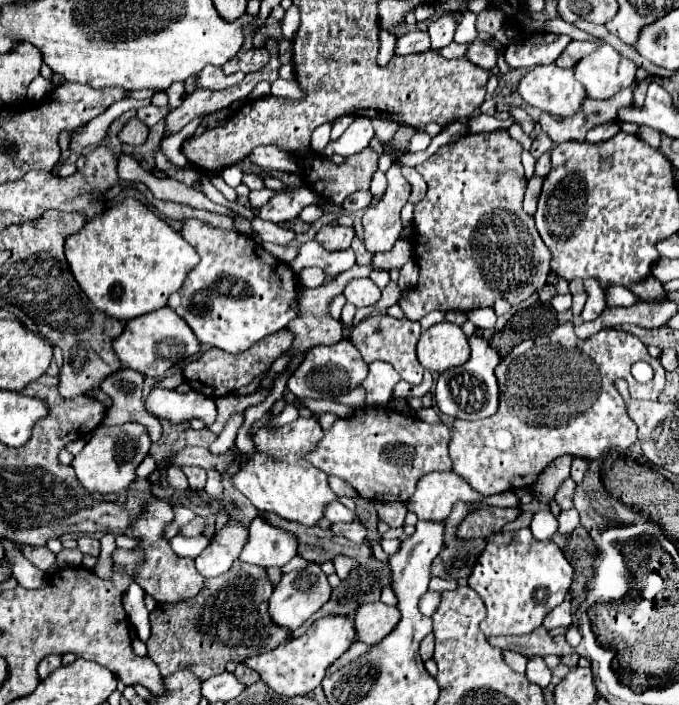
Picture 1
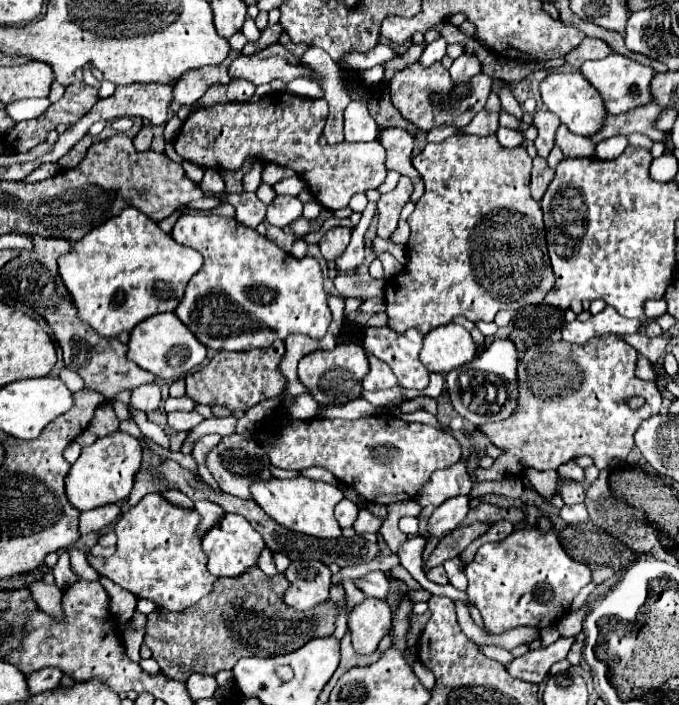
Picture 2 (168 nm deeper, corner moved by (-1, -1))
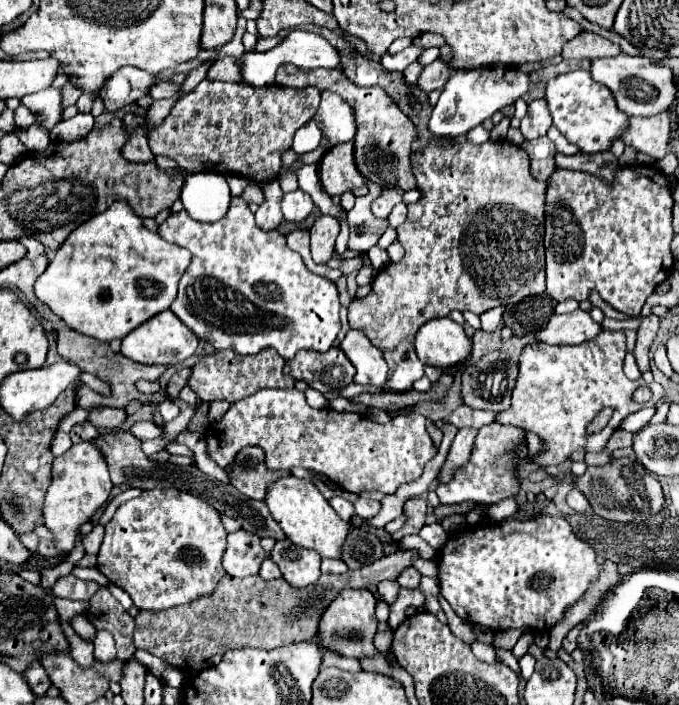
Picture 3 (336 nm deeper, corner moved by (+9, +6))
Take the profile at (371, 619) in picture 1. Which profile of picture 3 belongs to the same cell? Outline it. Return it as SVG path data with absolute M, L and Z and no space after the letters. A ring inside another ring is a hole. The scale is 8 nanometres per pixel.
M347 588L345 592L341 592L321 616L321 628L319 628L321 646L337 650L339 654L351 658L373 656L375 654L373 636L377 632L375 606L377 606L377 598L365 588Z

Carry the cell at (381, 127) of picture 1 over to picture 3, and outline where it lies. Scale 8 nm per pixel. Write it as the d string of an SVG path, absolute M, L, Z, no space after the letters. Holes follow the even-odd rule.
M281 64L281 68L277 68L275 82L279 86L293 86L293 88L315 86L319 90L337 92L357 112L359 132L355 134L355 162L357 162L357 168L363 172L363 176L371 182L381 184L383 188L389 188L389 186L397 186L401 190L415 188L415 178L409 170L409 154L415 142L415 126L397 108L397 104L385 94L385 90L377 86L361 88L353 84L341 68L315 68L315 72L301 72L299 68L295 68L295 72L289 74L287 64Z

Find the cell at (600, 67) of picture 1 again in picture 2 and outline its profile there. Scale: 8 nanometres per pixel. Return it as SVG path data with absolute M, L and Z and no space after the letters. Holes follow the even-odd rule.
M611 53L607 59L601 61L587 61L581 67L581 73L585 75L585 79L603 95L605 103L607 103L607 111L611 115L619 115L619 113L627 113L633 111L637 107L649 105L653 103L653 95L651 95L651 79L655 75L655 69L645 67L637 61L631 61L629 57L623 57L619 53Z

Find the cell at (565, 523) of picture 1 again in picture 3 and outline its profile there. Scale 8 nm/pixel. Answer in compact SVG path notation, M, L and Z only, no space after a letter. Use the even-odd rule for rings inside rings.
M573 488L573 490L567 494L567 504L569 504L575 512L579 512L579 514L585 514L585 512L589 510L587 498L585 498L577 488Z

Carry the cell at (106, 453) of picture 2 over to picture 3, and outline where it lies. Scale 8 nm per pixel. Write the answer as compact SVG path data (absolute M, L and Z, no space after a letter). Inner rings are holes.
M93 440L73 444L65 454L53 460L53 482L47 488L43 518L45 526L55 534L55 546L61 552L69 552L73 548L79 526L87 522L99 506L105 504L111 494L111 488L113 484L109 478L105 456L101 456Z

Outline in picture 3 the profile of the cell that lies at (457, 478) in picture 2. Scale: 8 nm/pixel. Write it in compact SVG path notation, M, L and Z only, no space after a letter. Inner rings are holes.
M461 428L449 448L449 454L441 466L441 472L437 476L439 484L447 484L447 480L453 478L453 472L457 468L461 468L461 464L465 464L465 460L469 460L469 452L473 450L473 440L477 436L477 430L473 428Z

